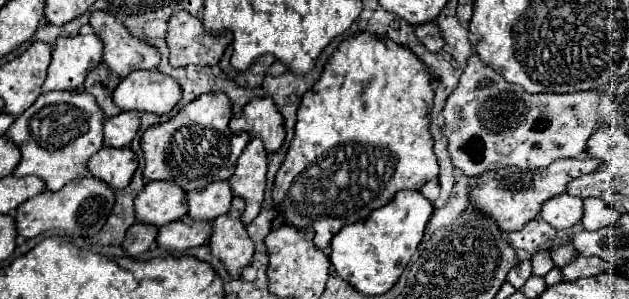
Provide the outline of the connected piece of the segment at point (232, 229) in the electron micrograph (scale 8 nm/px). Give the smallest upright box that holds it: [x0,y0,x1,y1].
[208,198,254,280]

